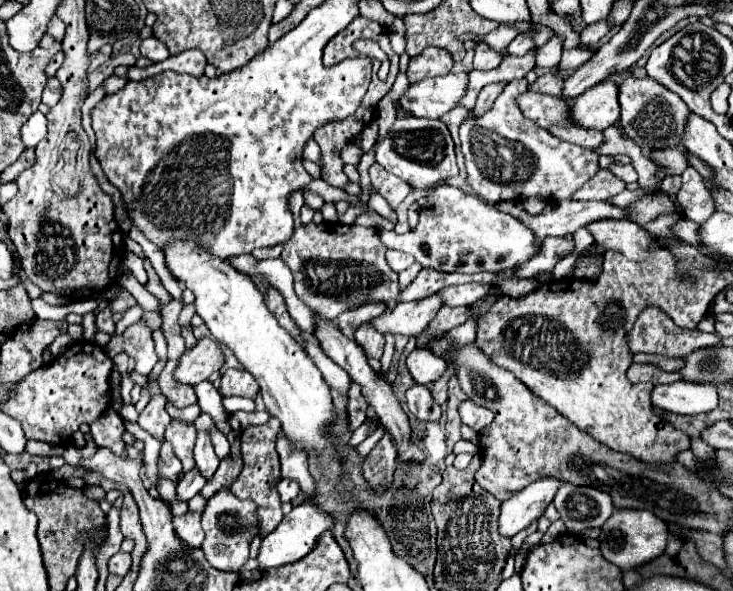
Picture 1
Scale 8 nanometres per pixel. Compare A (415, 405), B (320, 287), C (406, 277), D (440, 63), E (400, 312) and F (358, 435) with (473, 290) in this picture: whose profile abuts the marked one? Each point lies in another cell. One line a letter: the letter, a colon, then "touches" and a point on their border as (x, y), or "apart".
A: apart
B: touches (450, 286)
C: apart
D: apart
E: touches (442, 298)
F: apart

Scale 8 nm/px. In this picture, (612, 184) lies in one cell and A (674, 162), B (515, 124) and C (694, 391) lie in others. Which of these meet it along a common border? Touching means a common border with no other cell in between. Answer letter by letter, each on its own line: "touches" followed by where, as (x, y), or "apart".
A: apart
B: touches (585, 182)
C: apart

